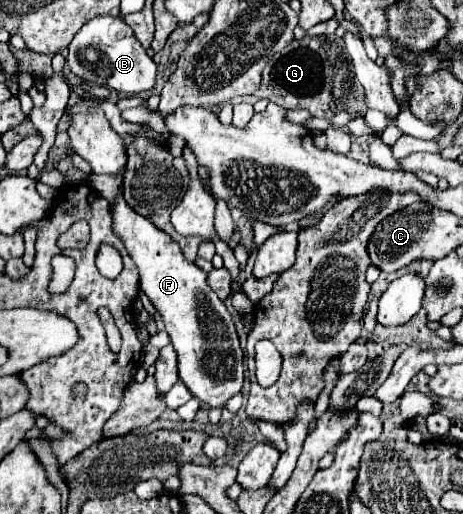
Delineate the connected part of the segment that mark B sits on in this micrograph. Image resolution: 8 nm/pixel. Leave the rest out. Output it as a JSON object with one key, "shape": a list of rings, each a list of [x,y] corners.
{"shape":[[[113,16],[91,18],[77,32],[77,36],[73,38],[67,50],[69,50],[67,64],[71,72],[85,82],[107,86],[127,94],[137,94],[155,86],[157,66],[147,56],[145,48],[137,42],[137,38],[133,36],[133,30],[121,18],[113,18]]]}

